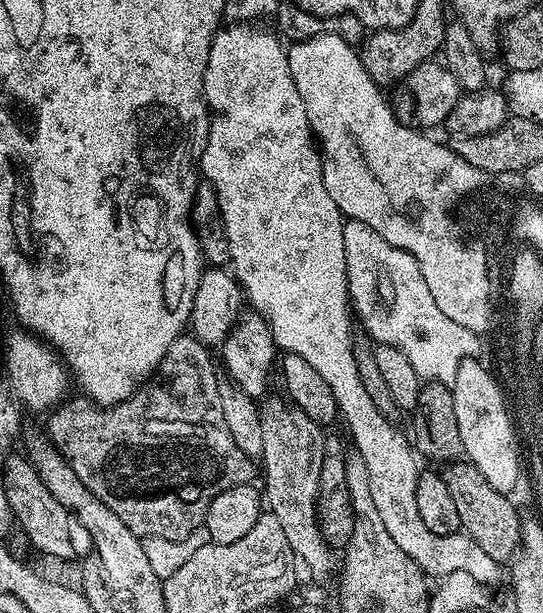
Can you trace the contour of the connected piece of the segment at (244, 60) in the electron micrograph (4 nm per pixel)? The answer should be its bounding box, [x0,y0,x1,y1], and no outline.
[198,23,501,587]

